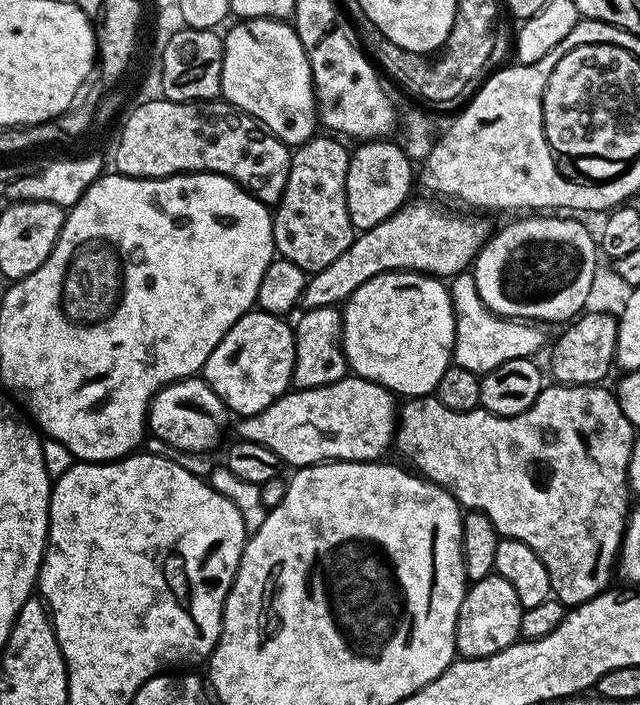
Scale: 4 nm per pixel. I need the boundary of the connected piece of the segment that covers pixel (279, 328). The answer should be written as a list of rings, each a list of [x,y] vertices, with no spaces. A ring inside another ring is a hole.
[[[248,312],[214,346],[202,369],[203,379],[224,401],[224,407],[237,417],[253,416],[289,391],[294,370],[296,334],[287,319],[269,312]]]

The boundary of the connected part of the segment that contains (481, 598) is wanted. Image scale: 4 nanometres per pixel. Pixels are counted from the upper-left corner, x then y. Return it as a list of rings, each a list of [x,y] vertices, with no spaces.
[[[495,574],[475,581],[465,591],[456,623],[456,651],[463,659],[486,658],[521,639],[518,594],[506,578]]]

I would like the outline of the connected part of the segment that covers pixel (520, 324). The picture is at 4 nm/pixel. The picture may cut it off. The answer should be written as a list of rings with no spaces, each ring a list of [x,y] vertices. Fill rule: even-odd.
[[[465,270],[451,277],[448,293],[456,315],[452,358],[458,366],[483,374],[502,366],[502,362],[510,362],[514,358],[535,357],[537,355],[535,352],[543,346],[545,329],[539,323],[513,320],[489,310],[486,302],[482,302],[478,294],[478,286],[471,271]]]

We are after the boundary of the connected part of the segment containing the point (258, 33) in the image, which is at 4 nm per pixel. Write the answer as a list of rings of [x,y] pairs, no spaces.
[[[244,18],[236,22],[236,25],[224,36],[220,90],[227,103],[240,109],[247,116],[253,116],[283,144],[299,146],[317,135],[316,91],[312,85],[310,62],[306,58],[306,50],[291,23],[271,18]]]

